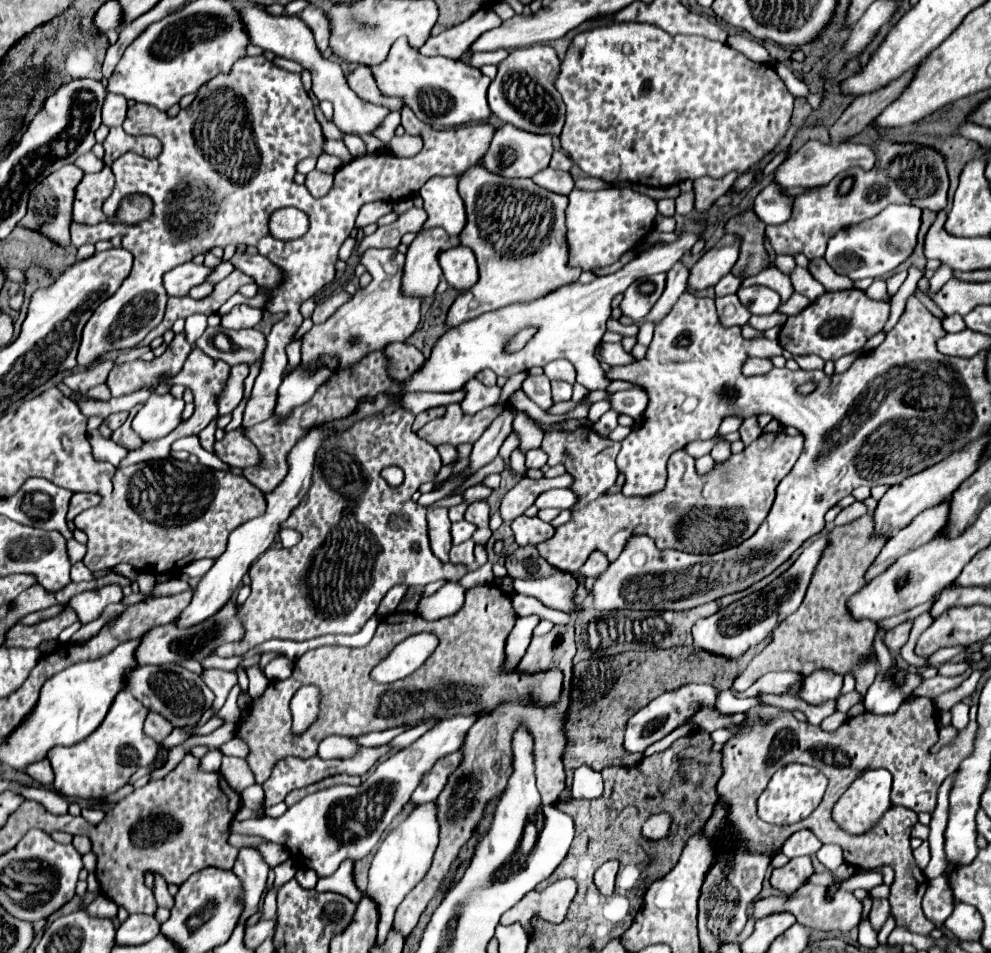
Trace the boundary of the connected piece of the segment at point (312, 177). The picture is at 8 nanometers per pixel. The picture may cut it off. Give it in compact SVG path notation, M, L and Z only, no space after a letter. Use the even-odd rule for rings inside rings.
M312 170L312 172L306 176L304 186L308 188L308 192L310 192L314 198L320 198L320 196L326 196L326 194L328 194L328 190L332 188L332 180L334 180L332 174L324 174L324 172Z

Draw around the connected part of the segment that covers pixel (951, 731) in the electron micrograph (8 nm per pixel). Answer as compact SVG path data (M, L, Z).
M951 724L943 727L939 731L939 741L930 748L930 752L938 752L942 746L950 743L958 734L958 730Z

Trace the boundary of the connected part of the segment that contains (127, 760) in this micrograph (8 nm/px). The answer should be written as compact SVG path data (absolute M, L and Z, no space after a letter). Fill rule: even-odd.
M122 690L96 732L74 746L56 746L48 752L54 770L54 788L66 798L104 798L122 788L128 778L156 758L158 744L142 732L148 710L128 692Z

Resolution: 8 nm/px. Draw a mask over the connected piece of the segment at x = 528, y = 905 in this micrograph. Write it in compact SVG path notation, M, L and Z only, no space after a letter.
M558 880L546 890L528 892L510 912L500 918L500 924L522 924L522 928L532 936L532 918L538 916L546 922L560 924L568 912L570 902L576 896L574 880Z

